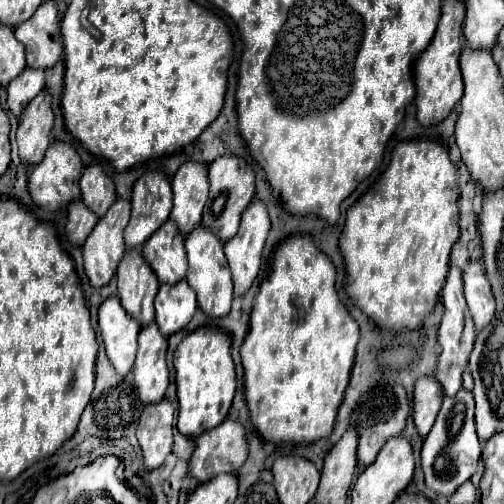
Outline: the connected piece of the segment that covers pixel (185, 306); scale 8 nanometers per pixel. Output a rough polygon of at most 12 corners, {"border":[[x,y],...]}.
{"border":[[162,284],[156,324],[168,338],[196,312],[196,294],[186,284]]}

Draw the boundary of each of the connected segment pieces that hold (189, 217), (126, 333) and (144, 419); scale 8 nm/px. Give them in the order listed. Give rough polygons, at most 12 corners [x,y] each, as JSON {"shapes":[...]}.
{"shapes":[[[186,162],[172,178],[170,212],[182,236],[200,224],[208,168]],[[116,296],[102,302],[98,326],[120,376],[132,370],[138,324]],[[144,406],[136,438],[146,470],[172,452],[174,406]]]}

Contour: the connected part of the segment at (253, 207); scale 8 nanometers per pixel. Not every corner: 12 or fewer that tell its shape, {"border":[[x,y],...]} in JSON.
{"border":[[254,198],[224,244],[236,296],[258,276],[270,218]]}

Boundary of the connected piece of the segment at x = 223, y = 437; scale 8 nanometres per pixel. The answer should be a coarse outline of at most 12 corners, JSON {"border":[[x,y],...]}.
{"border":[[228,418],[196,438],[188,474],[204,484],[236,474],[248,442]]}

